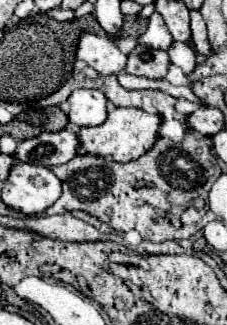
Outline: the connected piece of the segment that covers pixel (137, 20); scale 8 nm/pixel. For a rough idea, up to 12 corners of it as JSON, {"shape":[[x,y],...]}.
{"shape":[[125,17],[115,39],[137,39],[145,33],[147,19]]}

